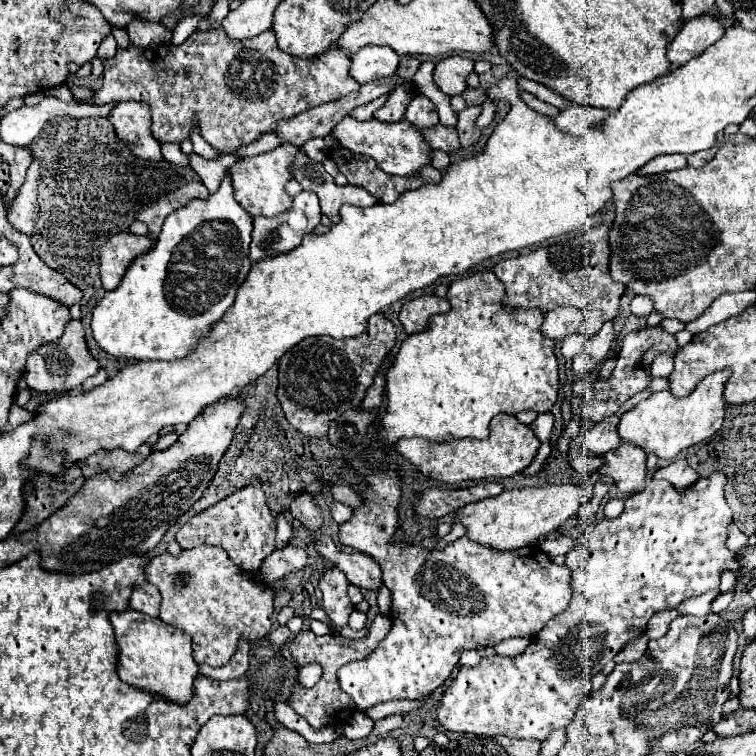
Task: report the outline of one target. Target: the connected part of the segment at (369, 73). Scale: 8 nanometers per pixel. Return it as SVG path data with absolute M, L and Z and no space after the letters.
M363 47L359 53L351 55L351 77L359 83L369 83L381 77L389 77L397 71L401 57L389 47Z

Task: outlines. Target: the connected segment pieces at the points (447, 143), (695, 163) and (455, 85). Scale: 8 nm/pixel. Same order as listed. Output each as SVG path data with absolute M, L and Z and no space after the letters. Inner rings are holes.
M437 123L437 127L429 127L425 131L421 131L425 135L425 141L433 147L433 149L443 149L447 153L459 149L459 135L455 127L445 127L441 123Z
M715 145L715 147L707 149L707 151L687 155L687 163L689 163L689 167L703 167L707 161L711 161L711 159L713 159L713 155L715 155L717 151L719 151L719 149L717 149L717 145Z
M463 55L443 57L435 69L435 81L447 95L461 95L467 89L467 75L473 73L475 61Z

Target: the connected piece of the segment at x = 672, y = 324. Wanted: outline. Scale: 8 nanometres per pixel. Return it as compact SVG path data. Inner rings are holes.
M665 317L665 319L659 323L659 327L661 327L665 333L675 335L675 333L679 333L681 329L685 329L685 323L681 323L679 319L669 319L669 317Z

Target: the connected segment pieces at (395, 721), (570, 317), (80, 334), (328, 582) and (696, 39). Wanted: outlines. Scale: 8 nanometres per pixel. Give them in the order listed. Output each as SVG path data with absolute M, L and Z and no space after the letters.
M401 713L389 715L389 717L381 719L381 721L375 721L375 725L373 725L373 731L371 731L371 733L373 733L373 737L385 735L385 733L389 733L389 731L393 731L393 729L401 727L401 721L403 721L403 715L401 715Z
M557 307L553 311L547 311L541 331L545 337L561 341L563 337L579 331L581 319L585 317L581 315L581 311L577 311L577 307Z
M71 319L65 325L65 333L57 343L47 343L29 355L27 367L25 367L25 379L33 391L65 393L65 391L71 391L75 387L81 387L81 383L87 377L95 375L97 371L99 371L99 363L97 363L97 359L93 359L89 355L81 321Z
M337 567L329 569L319 583L319 589L323 591L323 611L327 613L333 627L342 628L347 625L353 611L353 605L347 597L347 585L349 581L345 573Z
M701 15L683 25L675 41L667 49L667 59L671 67L681 67L689 59L701 55L709 45L721 39L725 29L713 15Z

